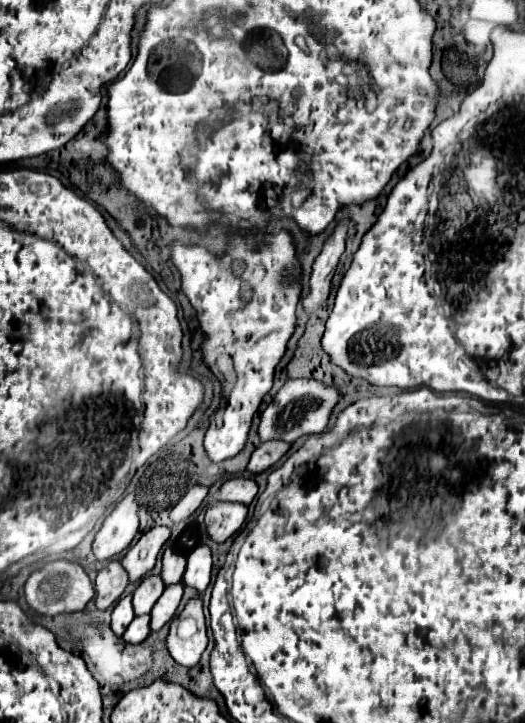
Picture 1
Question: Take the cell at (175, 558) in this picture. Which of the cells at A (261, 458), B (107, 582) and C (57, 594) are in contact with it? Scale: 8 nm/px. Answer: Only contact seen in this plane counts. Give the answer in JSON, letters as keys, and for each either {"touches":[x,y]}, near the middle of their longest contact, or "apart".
{"A":"apart","B":"apart","C":"apart"}

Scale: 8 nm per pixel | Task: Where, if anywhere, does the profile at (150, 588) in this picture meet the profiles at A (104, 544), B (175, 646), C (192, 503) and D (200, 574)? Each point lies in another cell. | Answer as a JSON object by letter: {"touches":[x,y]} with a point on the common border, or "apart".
{"A":"apart","B":"apart","C":"apart","D":"apart"}

